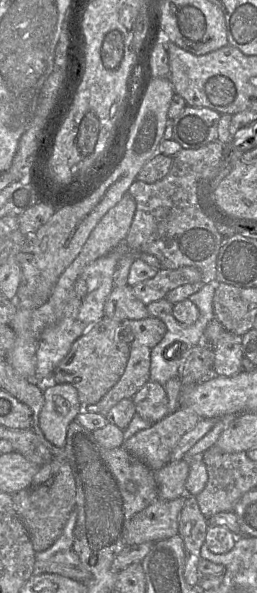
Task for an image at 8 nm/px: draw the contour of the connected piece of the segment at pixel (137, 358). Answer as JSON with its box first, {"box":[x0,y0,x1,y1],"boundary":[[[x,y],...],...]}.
{"box":[79,316,167,416],"boundary":[[[149,316],[140,320],[123,320],[122,328],[130,329],[134,334],[130,344],[130,355],[124,373],[118,382],[95,404],[81,405],[79,413],[95,412],[106,416],[109,410],[124,398],[132,399],[136,392],[150,380],[151,350],[164,337],[167,327],[158,317]]]}

